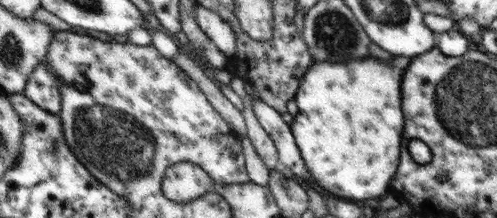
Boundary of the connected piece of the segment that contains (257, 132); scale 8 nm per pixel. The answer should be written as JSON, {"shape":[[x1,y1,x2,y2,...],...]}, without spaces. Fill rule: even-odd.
{"shape":[[233,77,228,86,235,91,235,94,239,95,241,102,243,102,244,108,242,115,244,116,246,127,248,128,247,136,250,138,257,154,263,159,263,162,271,173,271,171,280,167,276,144,257,120,252,109,252,96,245,91,244,80,242,78]]}

